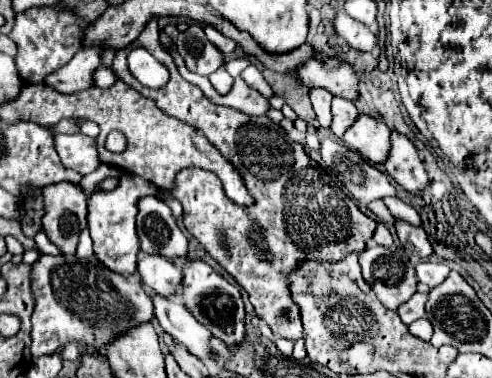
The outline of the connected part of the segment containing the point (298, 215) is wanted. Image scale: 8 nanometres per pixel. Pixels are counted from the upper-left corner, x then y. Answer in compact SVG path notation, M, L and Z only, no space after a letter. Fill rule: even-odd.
M155 19L147 23L133 45L117 51L113 71L141 95L153 99L163 113L201 129L203 135L221 151L221 155L227 161L233 161L233 167L237 167L255 199L253 207L235 205L225 197L219 177L197 167L179 171L175 181L177 185L169 193L183 205L185 229L247 291L257 317L261 317L279 337L294 341L302 338L299 307L291 301L287 273L303 259L333 263L341 261L351 251L363 251L377 223L359 211L359 207L347 197L347 193L343 193L343 189L329 177L329 173L317 165L299 143L287 137L281 125L273 123L265 115L253 117L225 105L215 105L203 95L199 87L187 83L179 75L173 57L161 45L159 25ZM135 47L145 47L159 63L169 69L171 77L165 87L149 89L131 75L127 67L127 55ZM219 235L225 235L229 249L221 245Z

